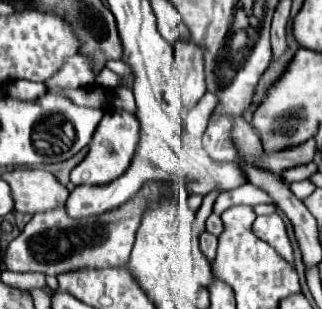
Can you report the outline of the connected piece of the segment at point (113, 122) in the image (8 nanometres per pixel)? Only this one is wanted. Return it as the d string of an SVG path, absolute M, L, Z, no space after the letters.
M119 109L105 111L105 115L103 115L101 123L97 125L93 139L89 143L89 153L71 171L71 181L75 185L83 185L83 183L101 185L101 183L109 183L111 179L117 179L129 167L131 157L133 157L135 147L137 147L137 141L139 141L139 121L133 113L119 111Z

